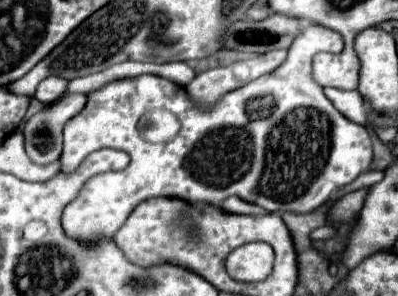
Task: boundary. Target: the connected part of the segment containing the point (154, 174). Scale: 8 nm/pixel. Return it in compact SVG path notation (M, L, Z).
M308 25L304 27L302 35L298 35L294 39L294 43L290 45L288 49L288 57L286 61L272 73L268 75L262 75L254 81L250 81L248 85L244 87L238 87L238 91L230 91L226 95L222 95L222 99L218 101L218 105L210 107L210 109L196 109L196 103L190 99L190 95L186 93L184 87L178 87L176 83L168 81L168 79L162 79L162 77L156 77L156 75L140 75L140 77L132 77L132 79L120 79L120 81L112 81L108 85L104 85L102 89L96 89L92 93L88 93L88 101L86 101L86 107L76 115L72 117L70 121L66 121L66 135L64 135L64 153L60 157L60 163L62 163L62 169L66 173L74 171L82 159L86 155L90 155L92 151L96 149L102 149L102 147L112 147L112 149L120 149L120 151L126 151L132 161L130 165L124 169L124 171L112 171L108 175L98 175L98 177L92 177L84 183L84 187L80 189L78 197L74 201L70 201L66 207L64 207L64 215L62 215L62 227L68 235L76 237L76 239L98 239L100 235L106 235L108 239L112 239L112 235L124 225L124 221L128 219L128 215L134 211L134 207L138 203L142 203L144 199L150 199L150 197L176 197L176 199L188 199L190 203L198 203L198 201L204 201L204 203L222 203L226 197L230 195L238 195L246 201L252 201L260 207L264 207L266 211L296 211L296 213L306 213L306 211L312 211L314 207L322 205L328 195L338 189L338 187L344 187L346 183L352 183L354 177L358 177L360 173L364 173L370 165L370 159L372 159L372 143L370 143L370 137L368 137L368 131L364 127L358 127L358 123L350 123L350 119L346 119L342 113L336 111L336 107L326 99L326 95L322 93L322 87L314 83L312 79L312 57L318 53L318 51L342 51L344 43L342 43L342 35L338 35L336 31L330 31L326 27L318 27L318 25Z

